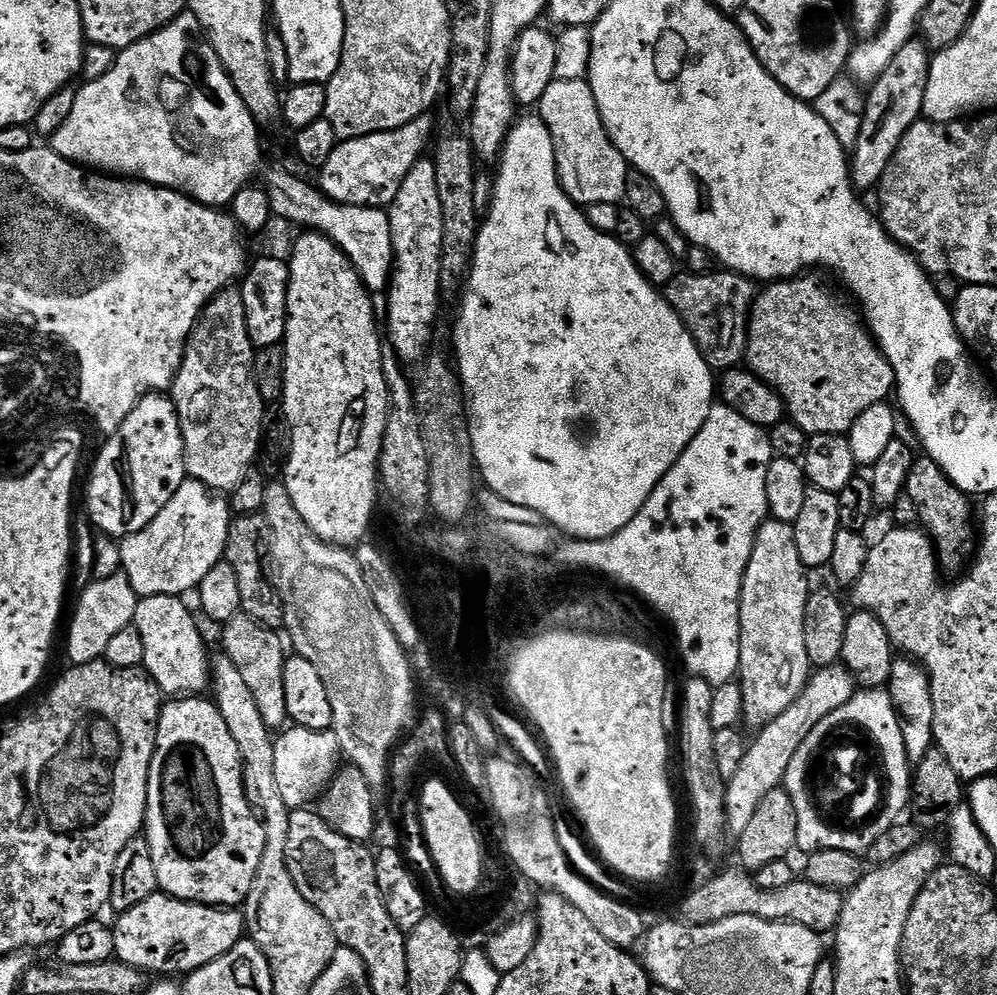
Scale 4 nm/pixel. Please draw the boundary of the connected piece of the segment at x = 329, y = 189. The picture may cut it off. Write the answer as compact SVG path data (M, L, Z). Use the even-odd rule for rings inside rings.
M428 114L419 116L414 122L393 132L375 132L362 138L339 141L319 169L320 191L337 204L357 204L367 208L391 206L406 174L410 174L417 159L425 155L424 147L432 136L430 117ZM376 188L380 188L380 192Z

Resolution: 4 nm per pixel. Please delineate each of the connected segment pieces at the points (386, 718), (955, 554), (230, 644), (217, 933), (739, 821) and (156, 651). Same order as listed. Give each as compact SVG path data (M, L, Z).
M272 482L267 485L262 514L270 522L272 531L272 560L281 564L280 572L288 583L288 597L285 595L282 600L284 623L289 636L287 639L290 644L292 639L292 644L296 647L293 648L295 655L314 662L314 666L322 674L332 707L332 728L340 743L343 759L349 765L362 770L366 782L373 790L380 790L380 787L388 784L390 757L413 723L413 701L402 694L386 696L384 684L370 682L372 678L368 676L368 664L372 660L372 652L376 652L374 658L382 654L382 660L396 660L399 640L395 637L395 632L386 617L375 605L355 551L341 548L339 544L327 544L325 540L309 532L302 514L298 514L298 510L292 505L290 494L283 483Z
M927 456L915 459L907 478L905 493L907 499L910 498L920 511L921 522L919 523L935 545L939 567L944 572L945 570L956 572L960 567L963 569L973 559L978 548L976 532L972 529L972 506L970 504L972 502L968 494L954 486L945 472Z
M246 615L235 616L223 625L224 646L222 652L229 656L238 668L246 686L250 686L250 694L254 694L254 702L258 702L258 714L262 714L262 722L270 730L280 730L289 723L286 710L286 686L282 682L284 673L285 641L279 640L273 629L264 627L257 620L252 620Z
M157 894L138 902L138 906L128 908L115 917L116 924L112 928L114 956L117 961L140 969L141 972L154 974L161 972L164 978L176 978L181 974L197 972L202 966L222 958L239 944L246 936L243 911L232 906L213 906L210 904L195 904L192 900L176 900L167 894Z
M843 663L817 667L809 675L807 686L802 690L802 694L798 694L795 702L782 714L778 714L778 718L774 718L755 733L756 741L753 739L749 743L746 758L742 758L742 766L738 766L738 774L726 781L728 789L723 810L724 820L727 831L731 835L733 832L733 837L738 838L746 830L746 826L750 826L758 806L762 806L762 798L766 798L766 794L783 785L786 768L790 766L802 742L806 741L810 730L826 715L833 713L840 706L845 706L857 691L858 681Z
M141 596L136 602L134 627L142 638L142 668L168 698L204 694L210 688L210 651L184 602L178 596Z

